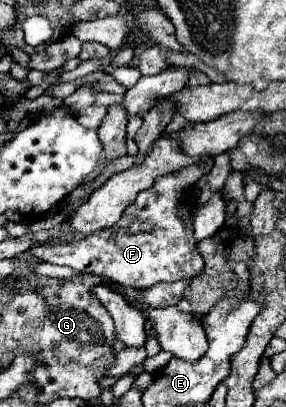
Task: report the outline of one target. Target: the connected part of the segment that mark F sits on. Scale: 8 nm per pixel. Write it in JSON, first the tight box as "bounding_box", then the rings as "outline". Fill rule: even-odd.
{"bounding_box":[31,156,213,290],"outline":[[[209,156],[199,164],[183,168],[181,172],[157,178],[155,184],[143,190],[137,196],[137,200],[123,212],[121,220],[115,224],[117,232],[113,228],[105,228],[101,232],[89,234],[83,242],[71,242],[71,246],[33,246],[31,252],[49,264],[69,266],[77,272],[99,274],[113,284],[135,290],[149,288],[157,282],[175,282],[191,278],[203,270],[203,258],[197,250],[197,238],[193,236],[191,220],[183,216],[181,206],[187,204],[189,184],[193,186],[195,192],[197,180],[205,176],[211,168],[213,168],[213,158]],[[133,220],[151,222],[153,230],[139,234],[123,234],[123,226],[129,226]]]}

